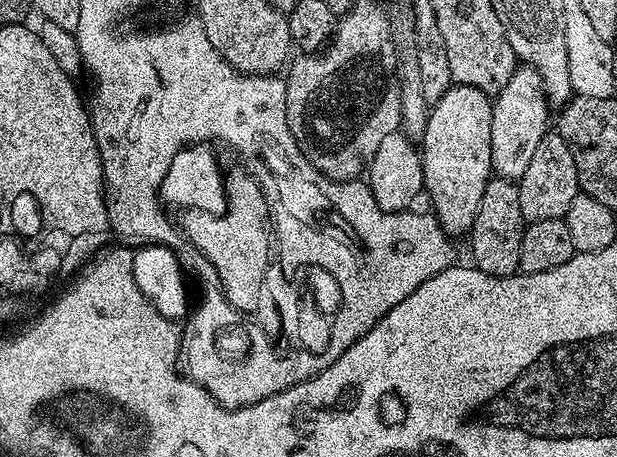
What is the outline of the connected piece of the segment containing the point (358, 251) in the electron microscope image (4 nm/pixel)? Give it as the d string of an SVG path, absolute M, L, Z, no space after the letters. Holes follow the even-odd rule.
M289 141L287 147L302 176L298 186L324 198L310 200L310 220L294 220L292 210L286 208L271 211L270 218L280 225L284 254L296 254L296 262L324 262L340 278L340 286L344 286L344 311L336 334L330 335L330 343L353 346L394 304L402 304L414 288L453 265L453 239L442 229L435 214L412 214L411 209L386 212L378 208L378 200L374 200L363 181L335 182L309 164L296 142ZM348 326L356 327L348 334Z

